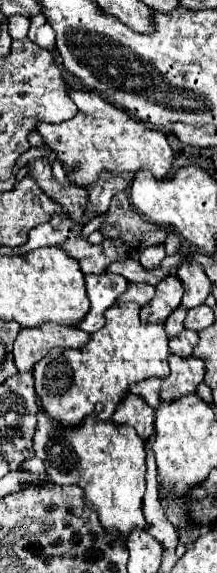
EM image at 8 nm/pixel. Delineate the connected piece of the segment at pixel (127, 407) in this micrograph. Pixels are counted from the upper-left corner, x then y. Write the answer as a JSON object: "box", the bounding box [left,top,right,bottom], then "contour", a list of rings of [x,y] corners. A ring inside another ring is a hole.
{"box":[113,394,155,440],"contour":[[[129,394],[113,414],[113,422],[117,426],[121,424],[133,426],[141,440],[147,440],[153,434],[153,418],[155,418],[155,410],[147,406],[143,398],[135,398],[133,394]]]}

